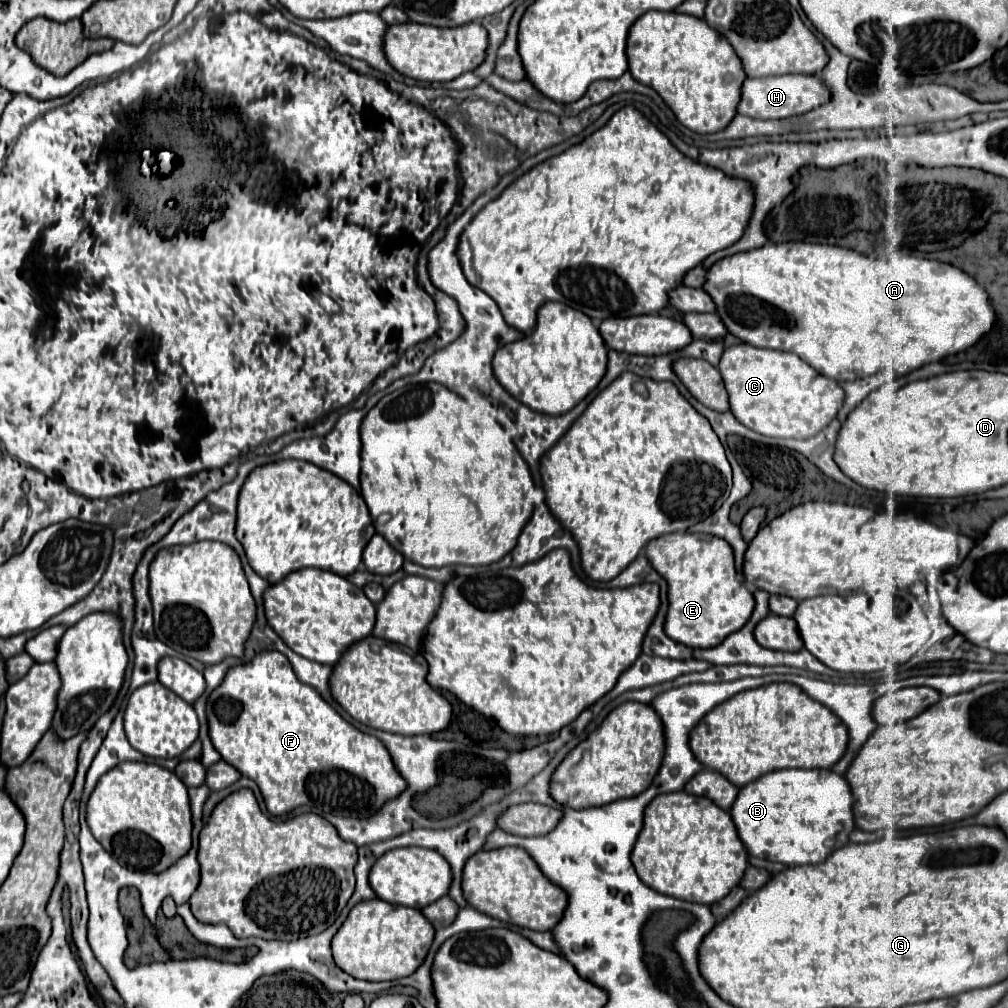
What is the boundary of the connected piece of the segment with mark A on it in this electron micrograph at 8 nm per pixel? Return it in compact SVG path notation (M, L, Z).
M810 242L764 244L764 246L748 250L748 252L726 256L726 258L714 262L706 270L706 282L704 282L702 290L712 298L714 306L716 306L714 314L724 322L724 326L730 334L734 334L742 342L756 346L756 348L772 348L772 350L798 354L816 372L826 374L828 378L832 378L836 382L872 376L880 370L886 370L894 376L904 376L904 374L908 374L908 372L912 372L924 364L938 362L950 354L958 354L960 350L966 350L968 346L978 342L992 328L992 318L996 318L996 314L992 314L992 304L988 302L988 294L984 294L984 288L976 286L976 282L972 282L972 278L968 278L968 274L964 274L962 270L956 270L954 266L948 266L948 264L936 262L936 260L916 258L916 256L898 256L898 258L894 258L894 264L890 264L890 262L880 262L876 258L874 260L866 258L858 252L848 250L848 248L830 246L830 244L810 244Z

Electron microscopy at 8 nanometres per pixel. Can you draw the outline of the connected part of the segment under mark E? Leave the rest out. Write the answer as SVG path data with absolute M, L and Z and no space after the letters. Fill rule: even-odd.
M664 534L648 542L646 558L668 582L670 604L664 632L674 642L690 648L712 648L748 622L754 606L752 592L738 578L726 540L708 534Z

